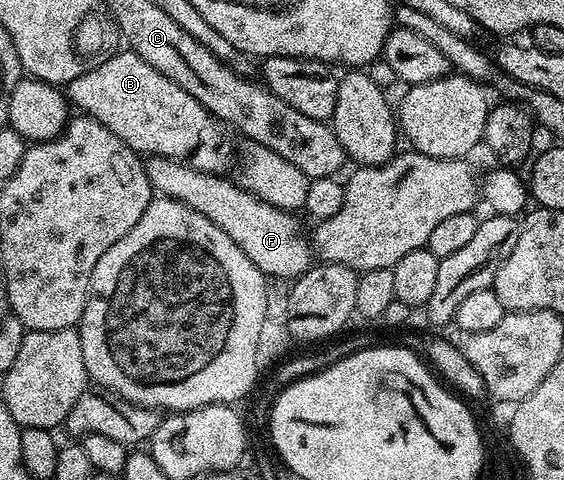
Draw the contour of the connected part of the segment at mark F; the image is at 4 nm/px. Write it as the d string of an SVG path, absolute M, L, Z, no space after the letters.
M151 156L145 165L147 179L156 195L177 200L193 208L193 212L201 212L205 220L213 220L213 224L217 224L217 228L221 228L221 232L225 232L268 279L296 280L312 268L310 239L306 233L303 235L303 226L292 211L265 204L265 200L253 196L236 181L229 182L223 174L201 172L187 160Z

